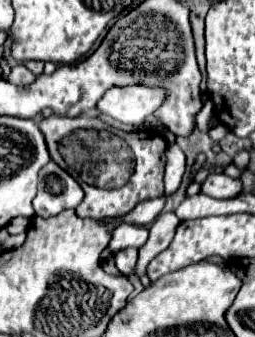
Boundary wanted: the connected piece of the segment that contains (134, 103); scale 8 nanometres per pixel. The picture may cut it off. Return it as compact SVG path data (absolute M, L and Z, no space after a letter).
M111 87L99 99L97 109L121 123L141 125L145 117L153 115L157 107L163 105L163 99L167 99L167 95L161 87Z

